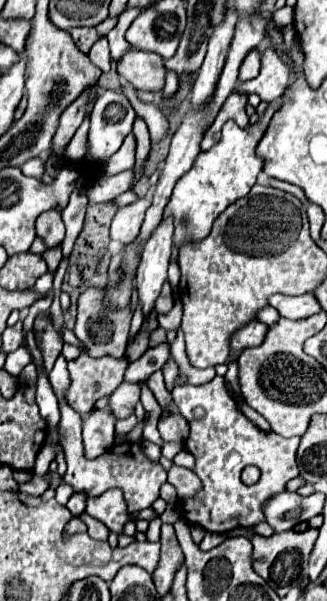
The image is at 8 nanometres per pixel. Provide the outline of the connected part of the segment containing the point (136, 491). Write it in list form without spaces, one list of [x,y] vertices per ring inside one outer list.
[[[63,356],[57,358],[53,370],[49,372],[49,382],[59,398],[59,406],[61,406],[61,430],[63,430],[63,446],[65,446],[65,460],[67,460],[67,474],[65,474],[65,482],[73,486],[75,492],[85,492],[87,496],[95,498],[95,496],[101,496],[105,490],[109,488],[119,488],[123,490],[123,496],[125,496],[125,502],[127,502],[127,512],[133,514],[133,512],[139,512],[139,510],[145,510],[149,508],[157,498],[159,498],[159,488],[165,484],[167,480],[167,472],[165,468],[159,464],[159,462],[153,462],[149,460],[145,454],[143,454],[143,448],[141,444],[137,442],[121,442],[121,444],[115,444],[113,450],[101,454],[99,458],[85,458],[85,452],[83,452],[83,440],[81,440],[81,416],[75,414],[75,410],[71,410],[65,402],[63,402],[63,392],[67,390],[69,386],[69,374],[67,374],[67,360]]]

